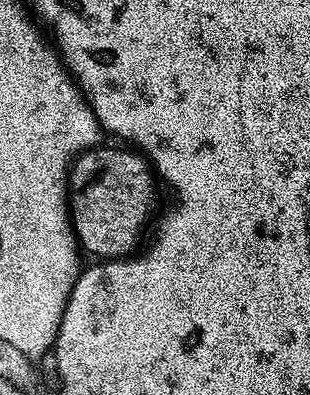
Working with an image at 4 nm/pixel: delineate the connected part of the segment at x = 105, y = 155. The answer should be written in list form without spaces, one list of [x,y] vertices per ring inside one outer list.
[[[99,144],[73,159],[68,179],[68,209],[74,236],[79,247],[95,254],[93,257],[98,260],[124,258],[139,249],[142,229],[154,206],[156,183],[155,171],[141,153],[121,145],[106,145]]]

